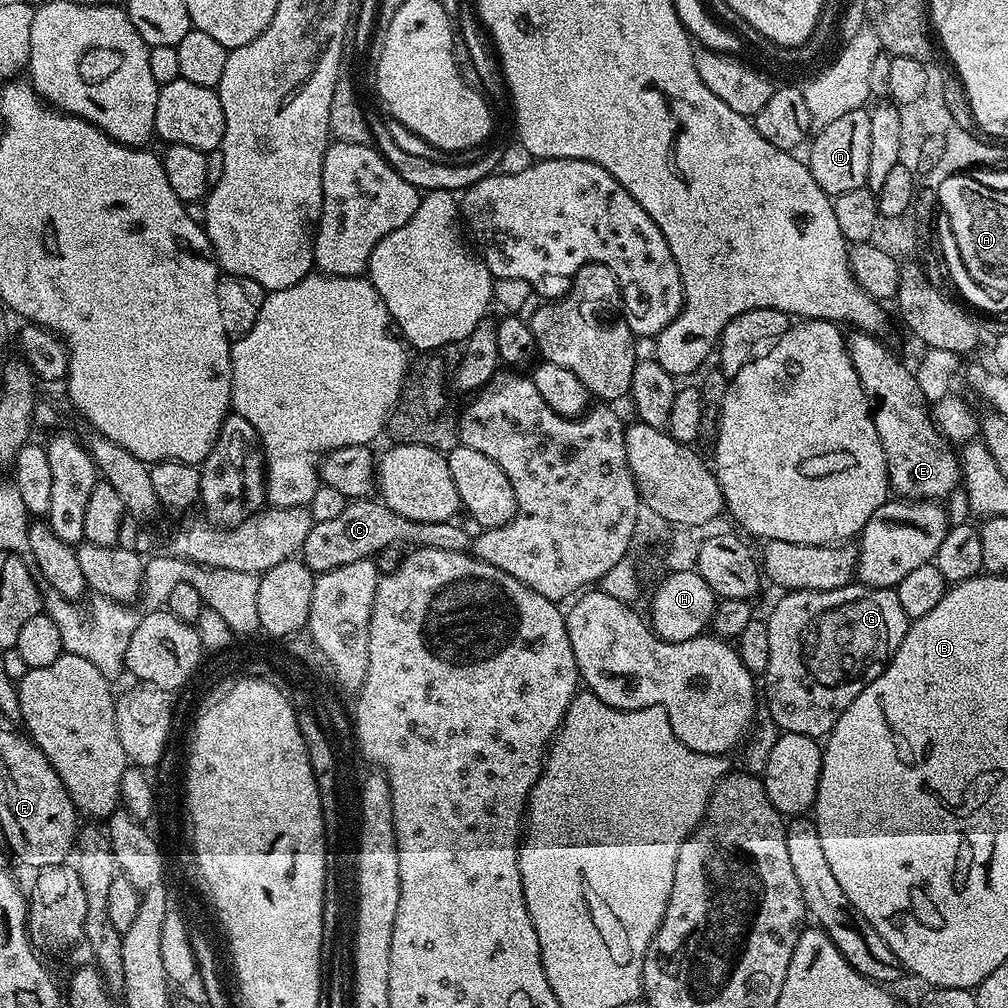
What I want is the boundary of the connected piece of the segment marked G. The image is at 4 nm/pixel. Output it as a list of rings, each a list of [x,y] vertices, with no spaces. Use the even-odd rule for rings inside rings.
[[[853,582],[845,588],[838,590],[826,590],[825,592],[789,592],[785,591],[784,596],[772,608],[772,613],[766,616],[766,623],[770,630],[770,662],[766,665],[766,670],[762,674],[762,696],[768,699],[767,715],[774,721],[780,732],[793,732],[794,734],[806,734],[817,738],[827,737],[832,727],[838,722],[838,718],[862,694],[862,690],[878,674],[882,674],[885,664],[891,660],[892,656],[898,650],[902,638],[908,632],[910,617],[906,610],[902,610],[902,602],[898,602],[898,594],[895,588],[867,588],[865,584]]]

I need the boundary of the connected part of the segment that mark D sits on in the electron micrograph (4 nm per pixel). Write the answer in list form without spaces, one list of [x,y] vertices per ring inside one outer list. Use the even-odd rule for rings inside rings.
[[[867,107],[850,110],[842,118],[823,125],[820,132],[811,137],[812,149],[806,155],[806,163],[814,182],[827,196],[836,197],[850,190],[858,190],[868,183],[870,170],[870,111]]]

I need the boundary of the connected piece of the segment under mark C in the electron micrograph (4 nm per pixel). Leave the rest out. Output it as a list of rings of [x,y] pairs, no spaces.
[[[352,498],[334,518],[313,523],[310,534],[306,534],[302,559],[313,574],[319,574],[338,566],[348,566],[350,562],[379,557],[379,552],[384,552],[395,544],[405,544],[405,549],[408,550],[433,548],[467,552],[473,539],[473,533],[468,533],[460,522],[414,522],[390,510],[379,499]]]

